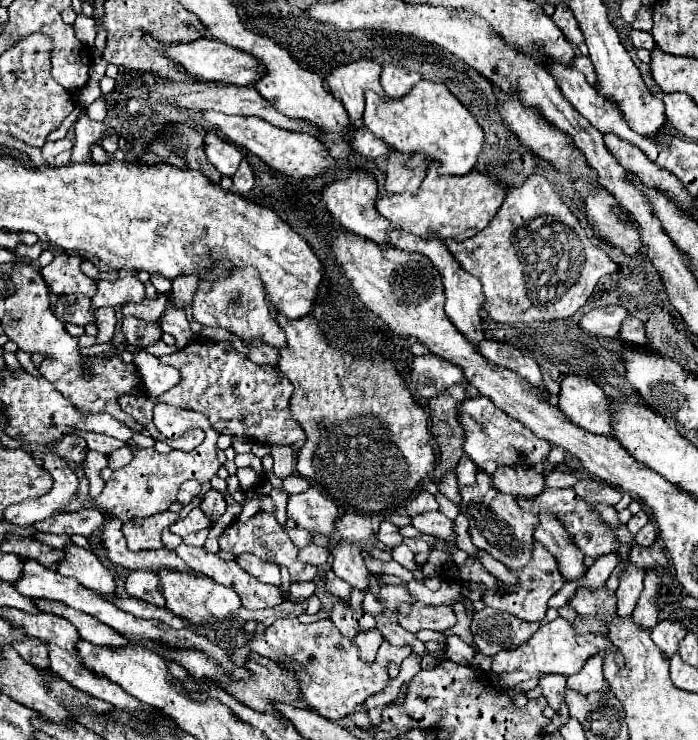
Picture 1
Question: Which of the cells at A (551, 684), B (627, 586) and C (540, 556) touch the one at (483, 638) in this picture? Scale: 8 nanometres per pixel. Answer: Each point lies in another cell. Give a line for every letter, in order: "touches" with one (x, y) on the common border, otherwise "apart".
A: apart
B: apart
C: touches (513, 615)

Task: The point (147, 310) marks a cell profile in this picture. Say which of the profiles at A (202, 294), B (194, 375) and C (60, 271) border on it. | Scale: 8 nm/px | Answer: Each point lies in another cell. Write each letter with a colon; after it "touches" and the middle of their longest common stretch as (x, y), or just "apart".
A: apart
B: apart
C: apart

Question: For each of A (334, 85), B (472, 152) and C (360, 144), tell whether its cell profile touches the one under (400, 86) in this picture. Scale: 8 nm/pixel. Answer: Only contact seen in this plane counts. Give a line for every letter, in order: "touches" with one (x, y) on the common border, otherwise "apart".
A: touches (379, 81)
B: touches (404, 94)
C: apart

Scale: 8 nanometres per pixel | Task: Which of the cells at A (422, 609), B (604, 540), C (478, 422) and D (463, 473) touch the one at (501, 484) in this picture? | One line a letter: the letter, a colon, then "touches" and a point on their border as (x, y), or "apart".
A: apart
B: touches (531, 497)
C: touches (517, 461)
D: apart

